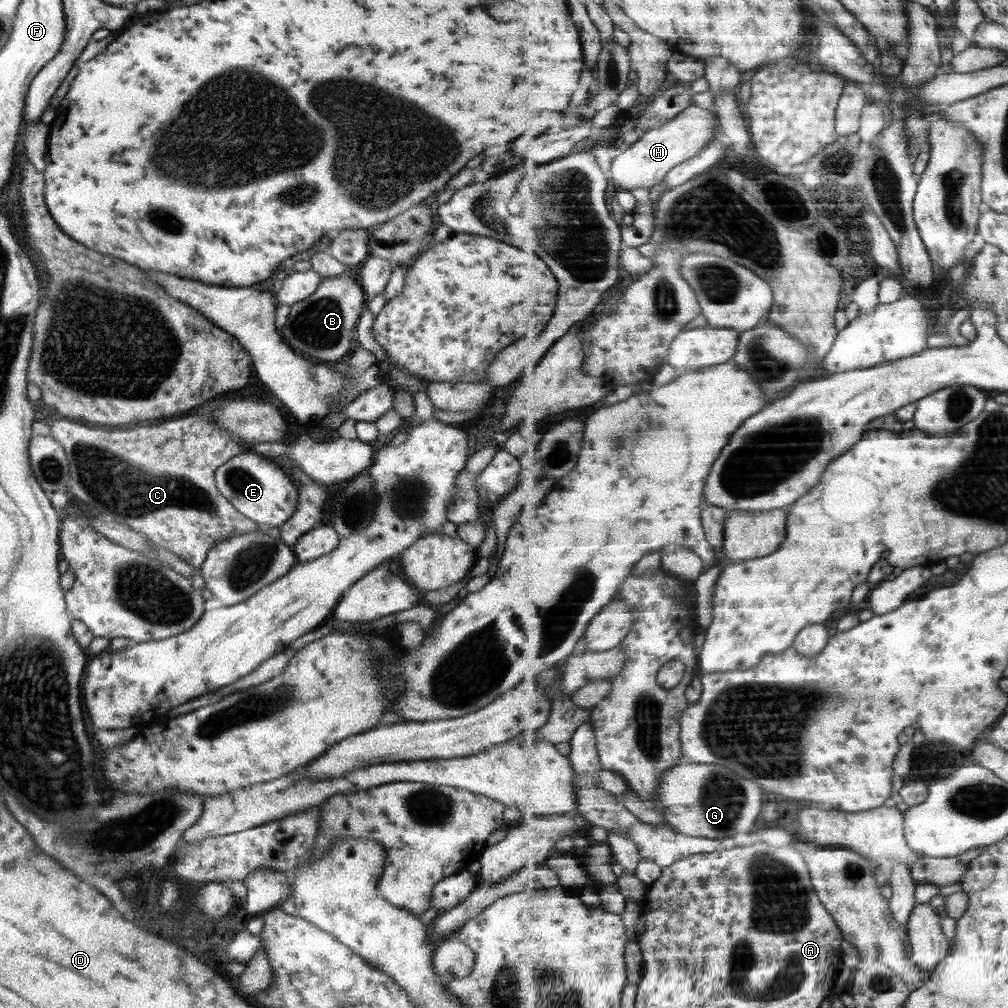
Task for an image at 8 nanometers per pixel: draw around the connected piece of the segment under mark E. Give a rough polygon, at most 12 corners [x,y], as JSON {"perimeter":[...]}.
{"perimeter":[[252,450],[214,471],[216,488],[264,529],[295,512],[298,492]]}

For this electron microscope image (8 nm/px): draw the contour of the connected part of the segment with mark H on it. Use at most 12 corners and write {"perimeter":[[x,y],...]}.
{"perimeter":[[693,105],[620,152],[619,190],[652,188],[710,146],[716,109]]}

